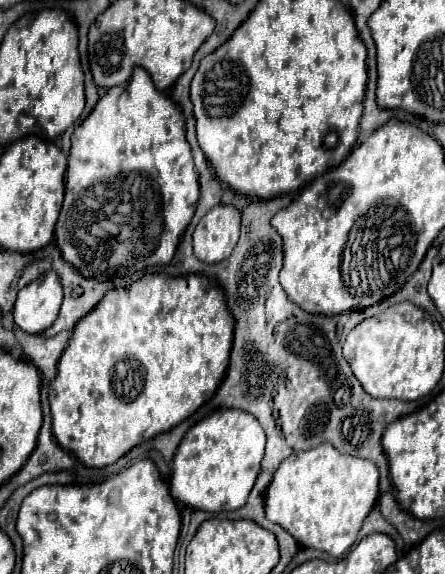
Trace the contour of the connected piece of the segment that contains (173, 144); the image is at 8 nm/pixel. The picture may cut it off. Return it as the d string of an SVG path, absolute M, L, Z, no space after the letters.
M134 68L128 84L110 88L72 134L64 206L56 224L56 244L64 260L84 278L114 280L148 266L170 264L180 236L194 216L198 198L198 172L186 140L184 114L168 94L156 90L144 68Z

